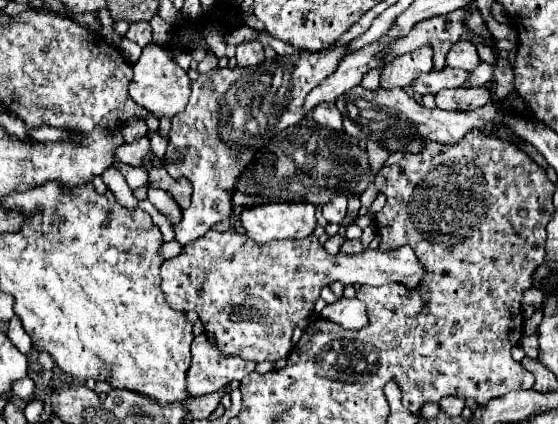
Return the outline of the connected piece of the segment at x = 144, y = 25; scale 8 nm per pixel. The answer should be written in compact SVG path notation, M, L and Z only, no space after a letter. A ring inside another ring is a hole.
M136 22L136 24L130 24L130 30L126 34L126 38L130 38L132 42L136 42L138 46L148 46L152 42L152 28L150 28L150 22Z

